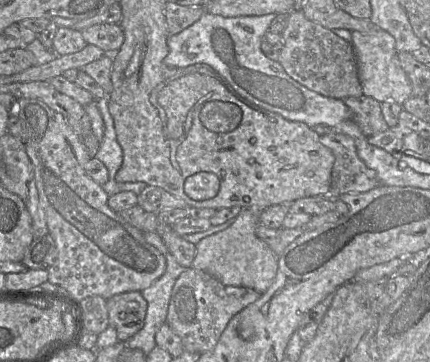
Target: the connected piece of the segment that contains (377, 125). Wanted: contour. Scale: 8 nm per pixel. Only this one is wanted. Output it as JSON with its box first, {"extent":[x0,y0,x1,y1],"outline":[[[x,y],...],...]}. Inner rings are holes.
{"extent":[343,95,390,137],"outline":[[[362,95],[345,98],[343,102],[351,110],[353,120],[367,137],[390,128],[382,115],[381,103],[377,100]]]}

